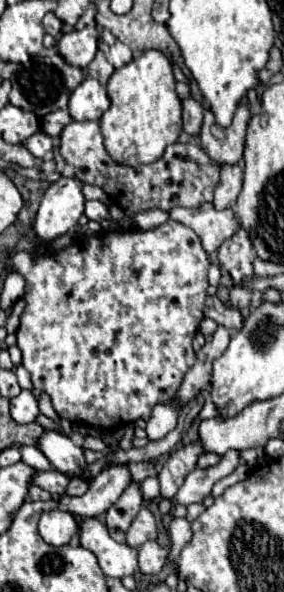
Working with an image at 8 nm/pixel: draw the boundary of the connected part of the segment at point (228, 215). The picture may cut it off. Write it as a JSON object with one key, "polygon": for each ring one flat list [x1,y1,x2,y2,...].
{"polygon":[[211,203,201,205,199,209,175,207,169,211,169,219,193,229,199,235,205,253,209,255,219,249,219,245,239,227,231,209,217,211]]}

